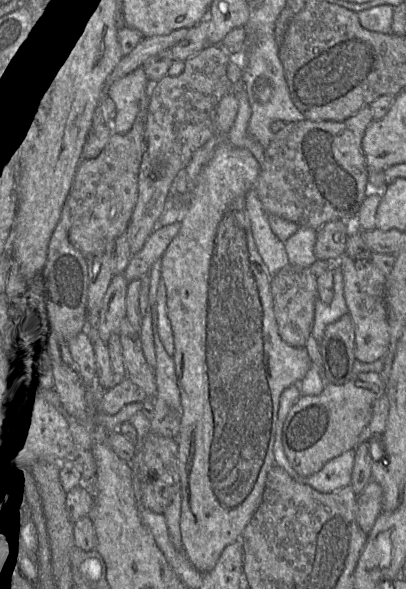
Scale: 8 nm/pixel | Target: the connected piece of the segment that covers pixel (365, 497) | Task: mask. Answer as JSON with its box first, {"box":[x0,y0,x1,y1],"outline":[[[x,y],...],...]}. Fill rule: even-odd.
{"box":[357,480,383,534],"outline":[[[371,480],[358,495],[357,522],[360,528],[369,534],[383,511],[383,490],[374,480]]]}

